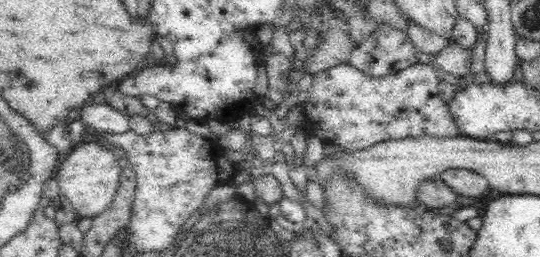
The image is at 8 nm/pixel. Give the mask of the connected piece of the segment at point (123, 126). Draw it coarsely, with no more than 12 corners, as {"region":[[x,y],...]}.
{"region":[[109,104],[79,109],[88,131],[120,134],[129,118]]}

